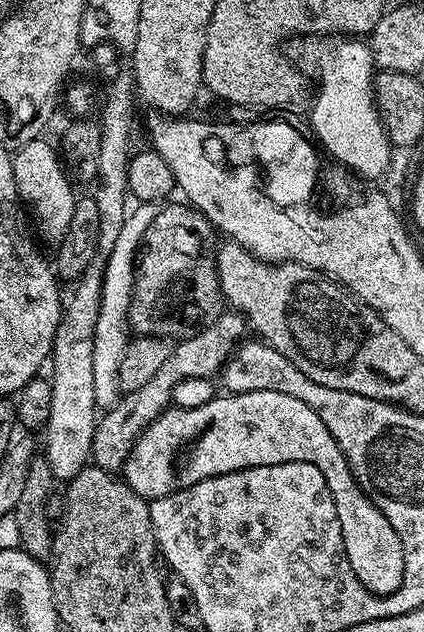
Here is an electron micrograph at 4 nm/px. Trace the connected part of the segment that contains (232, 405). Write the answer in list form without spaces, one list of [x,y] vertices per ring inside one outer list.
[[[255,389],[245,393],[218,395],[210,399],[210,403],[202,403],[202,407],[169,407],[144,428],[134,443],[130,455],[124,460],[122,480],[139,497],[155,499],[177,493],[179,489],[202,483],[211,477],[278,463],[314,463],[314,467],[322,471],[322,479],[326,479],[326,487],[330,487],[330,495],[336,501],[338,523],[342,523],[342,543],[346,543],[346,559],[350,559],[350,567],[354,567],[358,583],[380,597],[398,591],[404,582],[404,544],[402,539],[398,539],[398,531],[390,527],[390,519],[386,519],[386,515],[374,507],[366,491],[360,489],[360,484],[350,471],[346,455],[342,455],[334,435],[326,431],[326,423],[322,423],[322,419],[318,419],[316,412],[306,407],[302,399],[294,399],[294,395]]]

